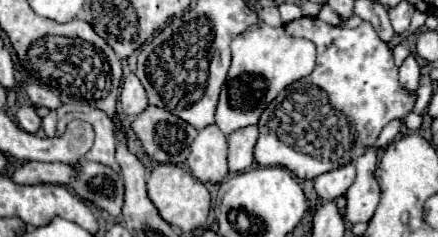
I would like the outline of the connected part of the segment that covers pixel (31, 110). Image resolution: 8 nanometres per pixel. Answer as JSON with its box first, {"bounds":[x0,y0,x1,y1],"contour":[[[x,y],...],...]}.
{"bounds":[17,104,41,134],"contour":[[[23,104],[17,110],[17,122],[29,134],[35,134],[41,128],[41,118],[37,114],[37,108],[35,106],[29,106],[29,104]]]}

